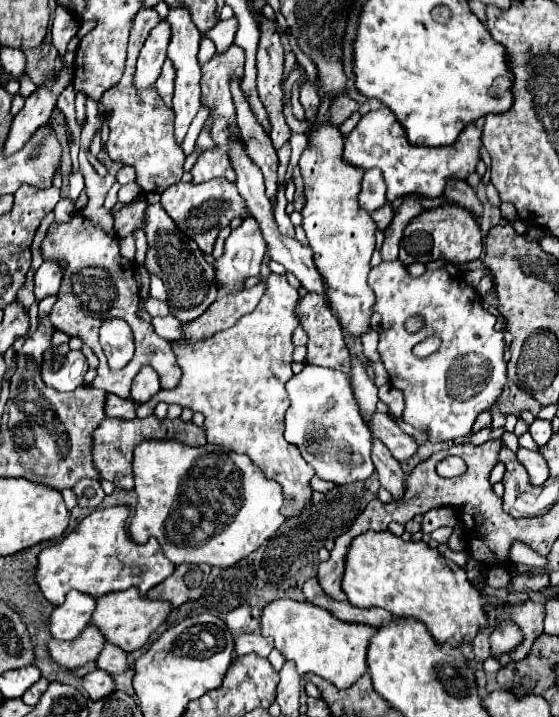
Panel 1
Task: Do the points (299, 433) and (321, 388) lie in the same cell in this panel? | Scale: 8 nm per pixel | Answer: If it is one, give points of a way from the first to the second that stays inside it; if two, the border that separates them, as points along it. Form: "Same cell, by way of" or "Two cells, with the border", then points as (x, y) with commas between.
Same cell, by way of (302, 409)

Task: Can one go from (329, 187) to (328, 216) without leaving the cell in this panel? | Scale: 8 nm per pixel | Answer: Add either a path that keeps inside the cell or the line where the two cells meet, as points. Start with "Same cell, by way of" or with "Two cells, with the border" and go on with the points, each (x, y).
Same cell, by way of (323, 202)

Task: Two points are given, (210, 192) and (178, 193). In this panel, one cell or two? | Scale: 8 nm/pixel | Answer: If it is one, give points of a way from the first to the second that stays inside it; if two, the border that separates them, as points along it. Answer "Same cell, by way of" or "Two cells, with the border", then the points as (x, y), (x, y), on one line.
Same cell, by way of (192, 191)

